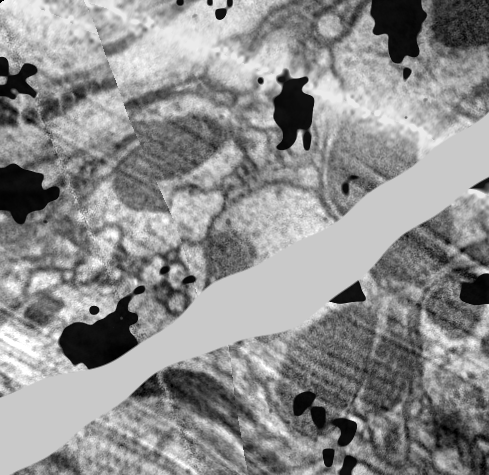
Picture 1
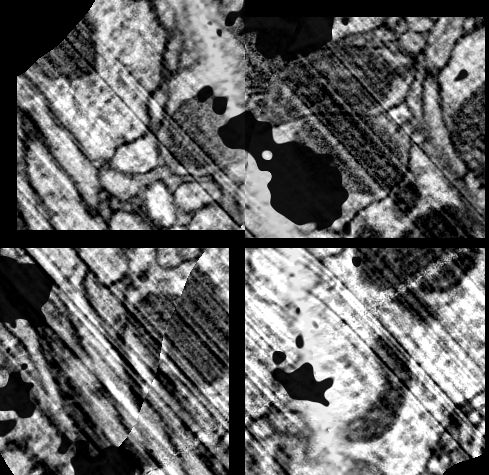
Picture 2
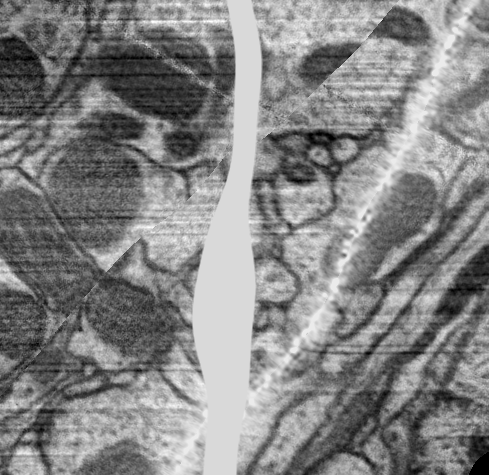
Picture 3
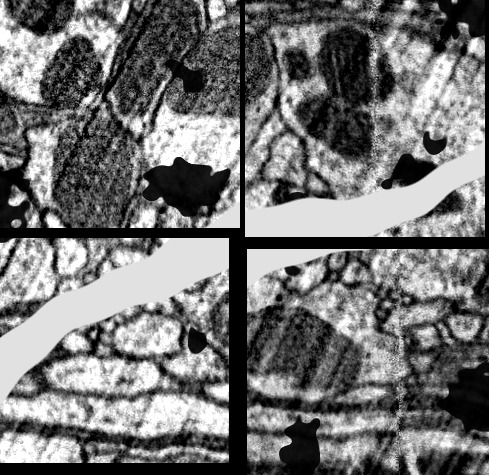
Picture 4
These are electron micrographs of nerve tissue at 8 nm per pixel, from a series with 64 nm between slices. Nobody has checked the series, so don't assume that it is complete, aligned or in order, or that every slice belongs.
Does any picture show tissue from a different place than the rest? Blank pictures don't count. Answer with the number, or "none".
none

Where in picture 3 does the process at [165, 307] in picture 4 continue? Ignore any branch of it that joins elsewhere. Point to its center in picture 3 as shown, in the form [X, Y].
[262, 348]

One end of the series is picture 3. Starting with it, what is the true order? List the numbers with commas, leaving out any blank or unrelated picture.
3, 2, 4, 1

